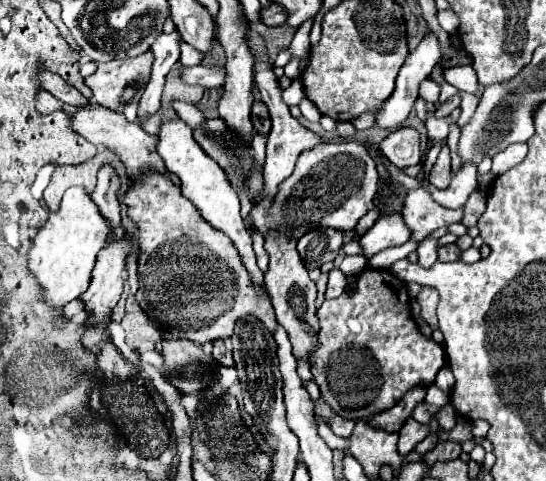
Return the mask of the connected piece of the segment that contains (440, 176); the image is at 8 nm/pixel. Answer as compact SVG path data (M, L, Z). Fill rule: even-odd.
M443 145L441 153L437 157L437 163L431 171L431 183L437 189L447 189L449 181L451 181L451 157L449 157L449 145Z

